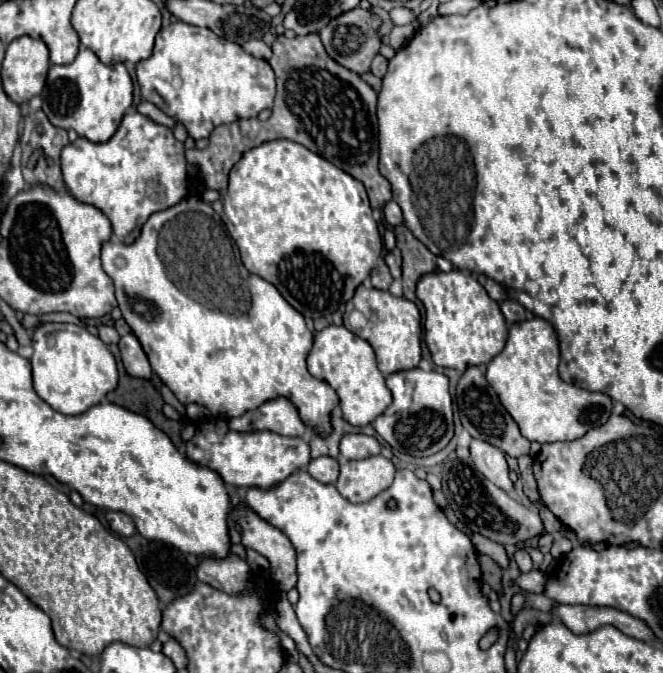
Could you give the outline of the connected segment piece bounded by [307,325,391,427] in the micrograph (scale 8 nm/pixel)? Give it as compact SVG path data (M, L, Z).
M329 325L323 331L319 331L315 335L313 349L307 357L307 365L309 365L309 373L315 379L329 383L335 389L339 397L339 407L343 411L343 419L351 425L357 425L357 427L369 425L391 403L385 377L377 369L373 347L361 337L347 331L345 327Z

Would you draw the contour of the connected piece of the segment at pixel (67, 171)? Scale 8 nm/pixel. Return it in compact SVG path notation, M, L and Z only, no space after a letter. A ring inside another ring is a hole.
M139 111L127 113L117 133L105 143L77 137L65 145L61 151L61 167L69 193L101 209L109 217L115 237L123 243L133 243L139 237L151 213L173 207L189 191L183 143L173 137L169 127L155 123Z

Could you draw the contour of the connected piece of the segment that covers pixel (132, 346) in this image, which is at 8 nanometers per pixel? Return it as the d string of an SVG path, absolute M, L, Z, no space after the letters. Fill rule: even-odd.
M127 333L119 339L119 353L121 353L123 367L131 377L143 377L143 379L151 377L153 371L151 371L149 359L133 333Z

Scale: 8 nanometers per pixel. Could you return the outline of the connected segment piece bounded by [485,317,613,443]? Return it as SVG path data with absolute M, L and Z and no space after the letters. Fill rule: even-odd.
M541 317L515 323L509 329L505 349L487 365L487 381L499 395L501 405L517 421L529 441L573 441L589 429L601 427L611 413L613 401L605 393L591 393L565 383L559 373L559 341L553 325Z

